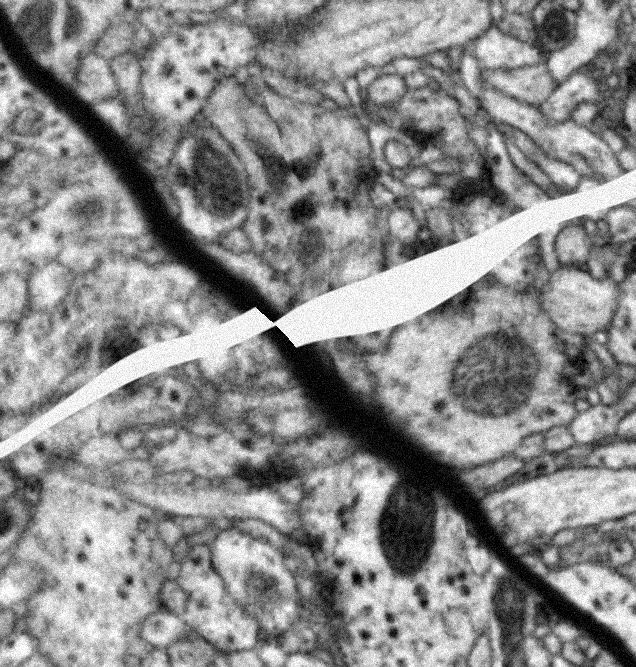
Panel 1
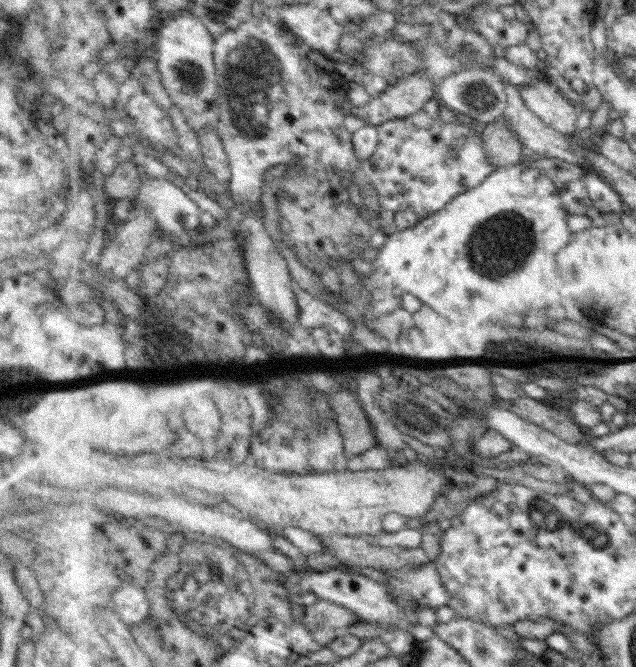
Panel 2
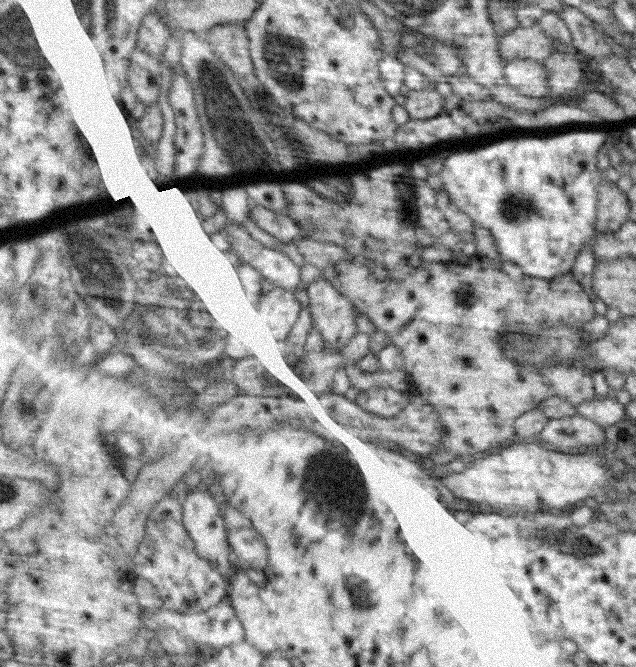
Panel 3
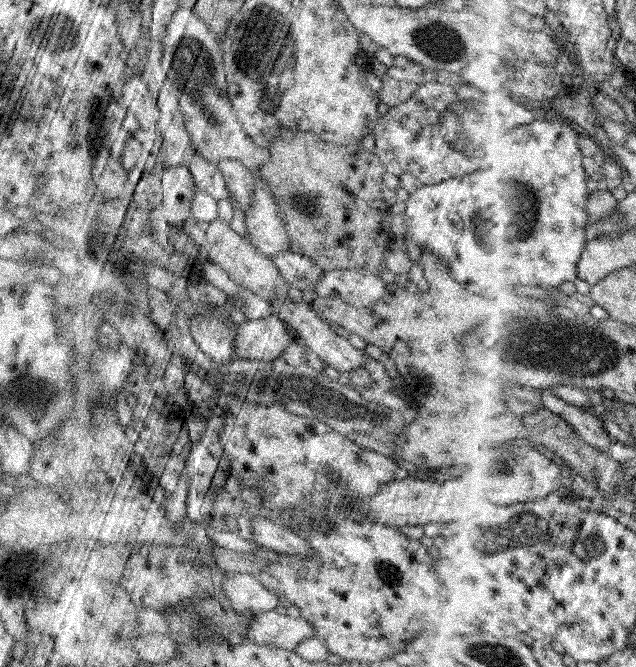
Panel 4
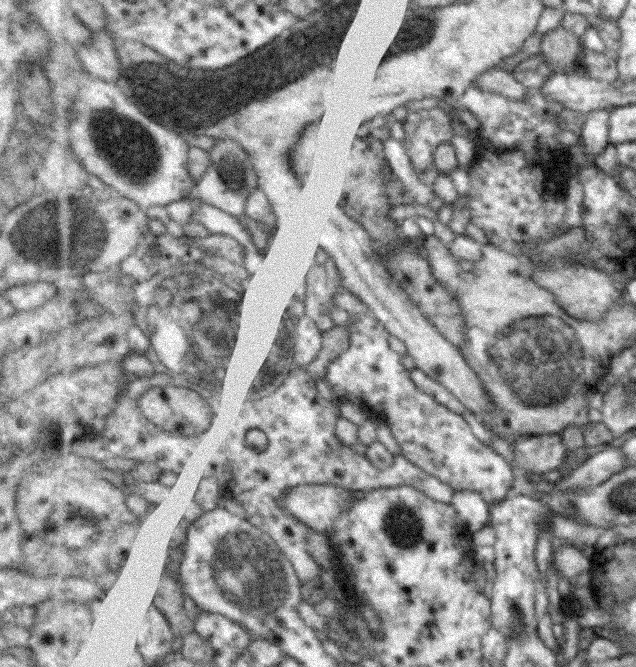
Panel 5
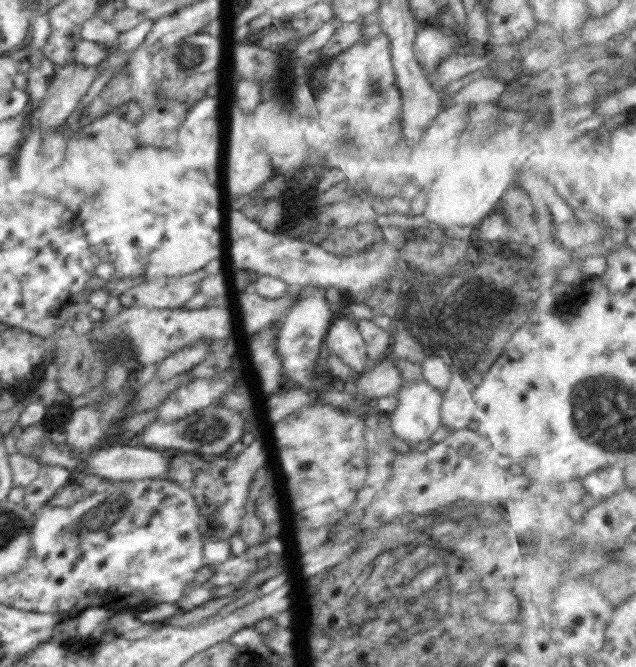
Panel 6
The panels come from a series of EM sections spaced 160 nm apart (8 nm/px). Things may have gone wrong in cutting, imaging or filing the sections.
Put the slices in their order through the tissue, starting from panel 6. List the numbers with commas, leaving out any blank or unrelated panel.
6, 2, 4, 3, 1, 5

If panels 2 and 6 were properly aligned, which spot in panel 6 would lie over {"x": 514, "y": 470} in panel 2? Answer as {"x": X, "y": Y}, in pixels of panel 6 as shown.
{"x": 137, "y": 474}

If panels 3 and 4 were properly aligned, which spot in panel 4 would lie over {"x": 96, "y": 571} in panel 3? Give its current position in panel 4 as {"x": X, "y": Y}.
{"x": 103, "y": 591}

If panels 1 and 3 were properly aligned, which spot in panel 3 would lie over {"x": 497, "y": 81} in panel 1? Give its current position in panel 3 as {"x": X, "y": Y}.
{"x": 539, "y": 104}

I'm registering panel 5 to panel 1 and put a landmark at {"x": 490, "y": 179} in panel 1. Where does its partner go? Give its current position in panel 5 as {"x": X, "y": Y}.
{"x": 535, "y": 209}

